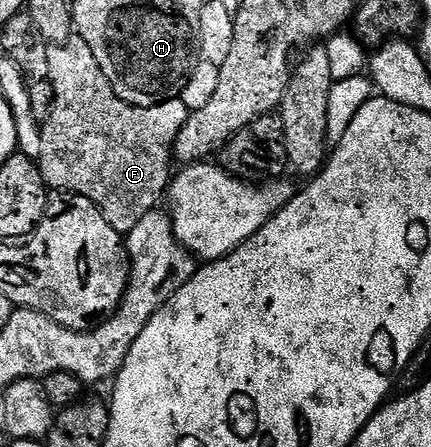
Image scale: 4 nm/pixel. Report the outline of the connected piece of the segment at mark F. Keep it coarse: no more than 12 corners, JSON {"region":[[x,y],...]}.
{"region":[[49,45],[38,160],[126,235],[165,200],[183,99],[145,109]]}

